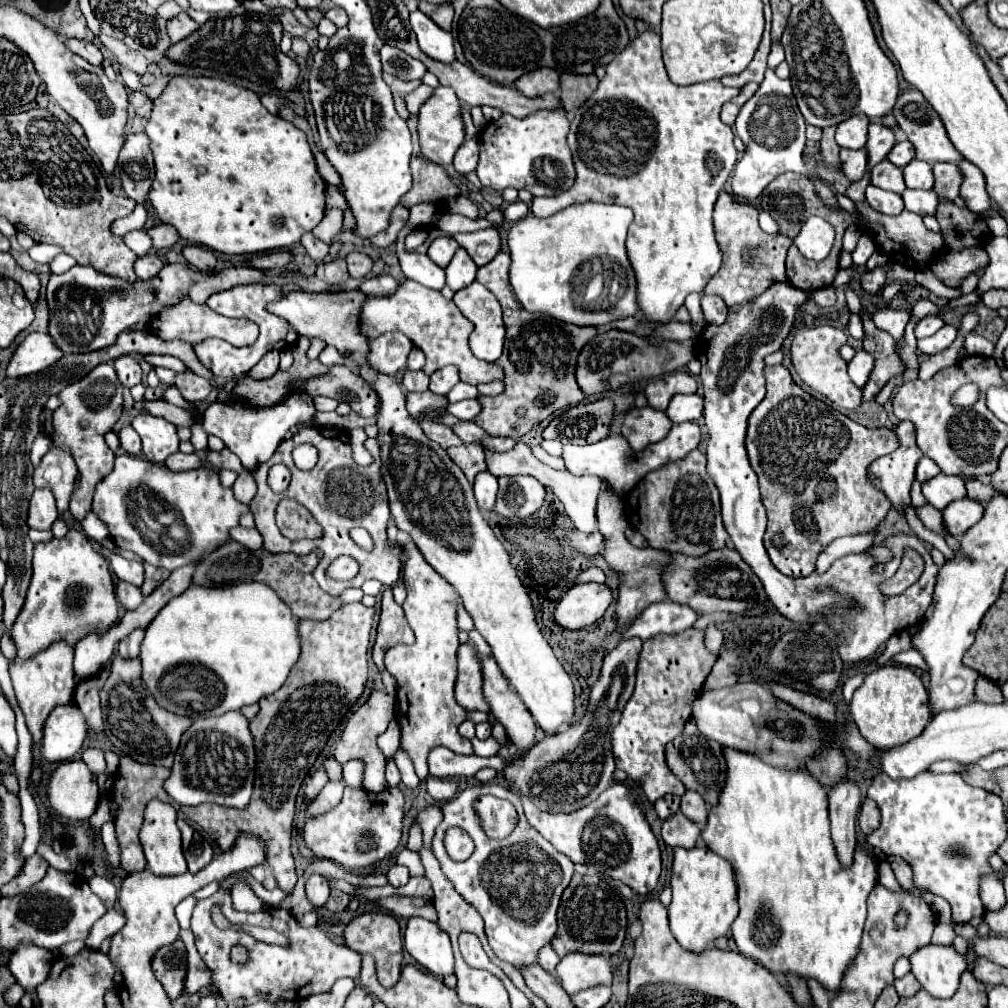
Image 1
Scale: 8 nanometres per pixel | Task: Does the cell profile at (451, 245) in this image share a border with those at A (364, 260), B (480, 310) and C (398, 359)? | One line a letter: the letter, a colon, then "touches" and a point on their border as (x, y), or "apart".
A: apart
B: apart
C: apart

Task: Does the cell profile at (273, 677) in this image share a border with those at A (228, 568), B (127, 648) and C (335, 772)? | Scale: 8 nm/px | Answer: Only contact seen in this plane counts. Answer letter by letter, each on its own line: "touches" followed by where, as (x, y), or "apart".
A: touches (260, 582)
B: touches (142, 641)
C: apart

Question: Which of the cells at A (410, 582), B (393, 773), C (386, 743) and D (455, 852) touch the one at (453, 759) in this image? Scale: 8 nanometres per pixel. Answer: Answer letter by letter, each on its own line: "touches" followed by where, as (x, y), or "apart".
A: touches (446, 748)
B: apart
C: apart
D: apart

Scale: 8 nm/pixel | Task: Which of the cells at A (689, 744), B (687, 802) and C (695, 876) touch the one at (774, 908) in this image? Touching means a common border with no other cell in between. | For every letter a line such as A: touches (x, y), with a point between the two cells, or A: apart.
A: touches (724, 777)
B: touches (707, 818)
C: touches (734, 880)

